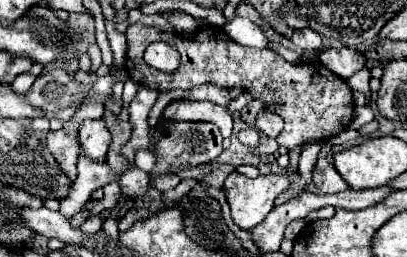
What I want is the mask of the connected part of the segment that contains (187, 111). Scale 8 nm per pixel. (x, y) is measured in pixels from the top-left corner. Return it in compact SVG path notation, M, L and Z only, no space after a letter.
M172 101L162 113L162 121L210 121L220 129L222 137L232 135L232 115L226 111L226 107L220 107L210 101Z

